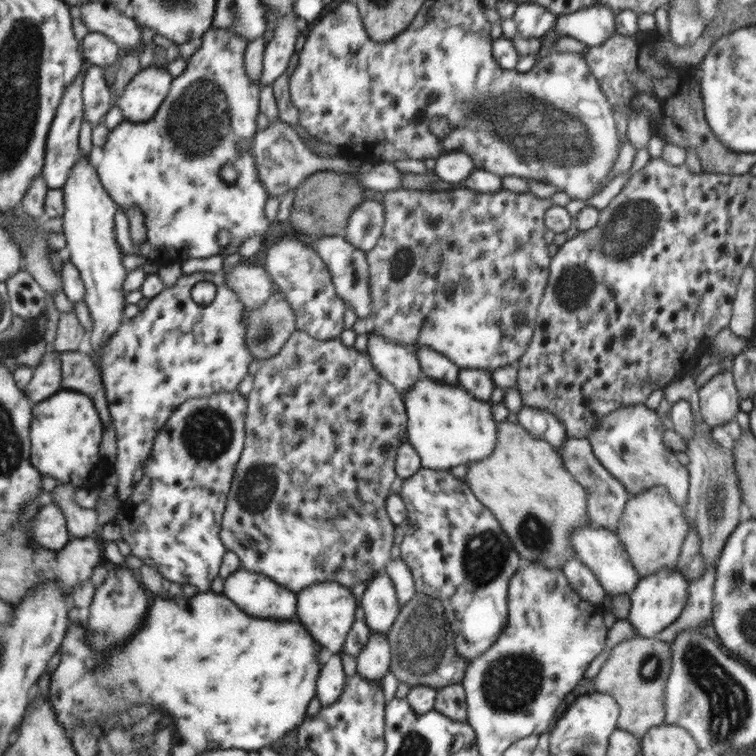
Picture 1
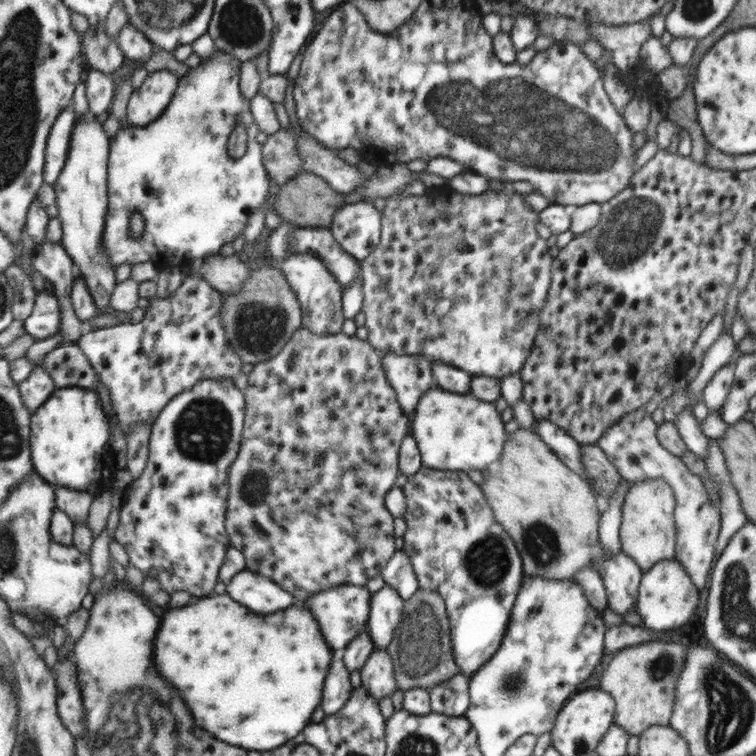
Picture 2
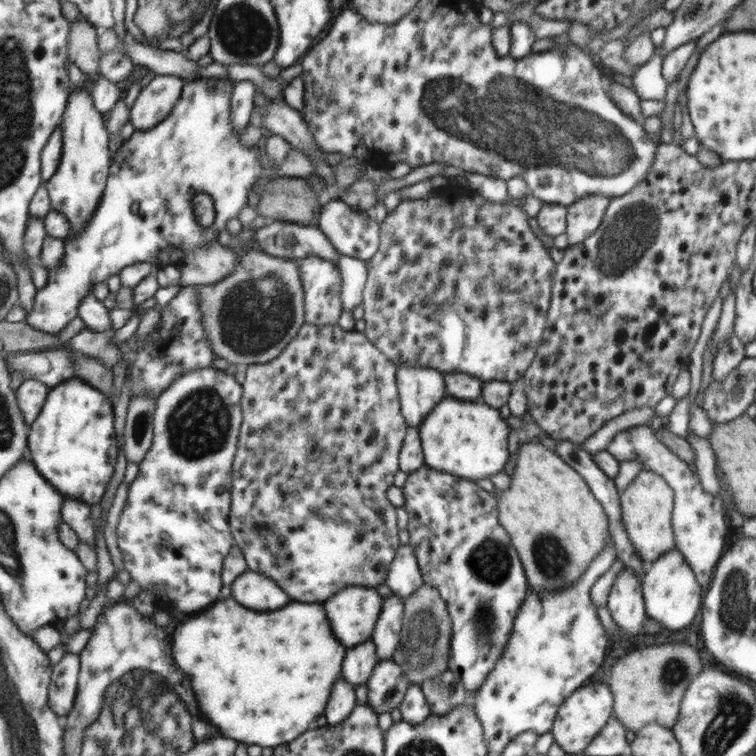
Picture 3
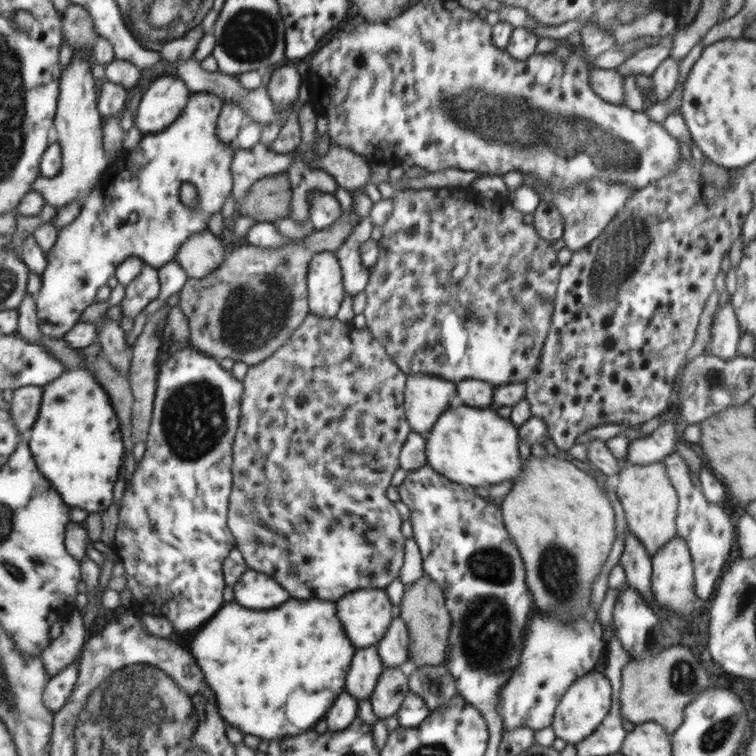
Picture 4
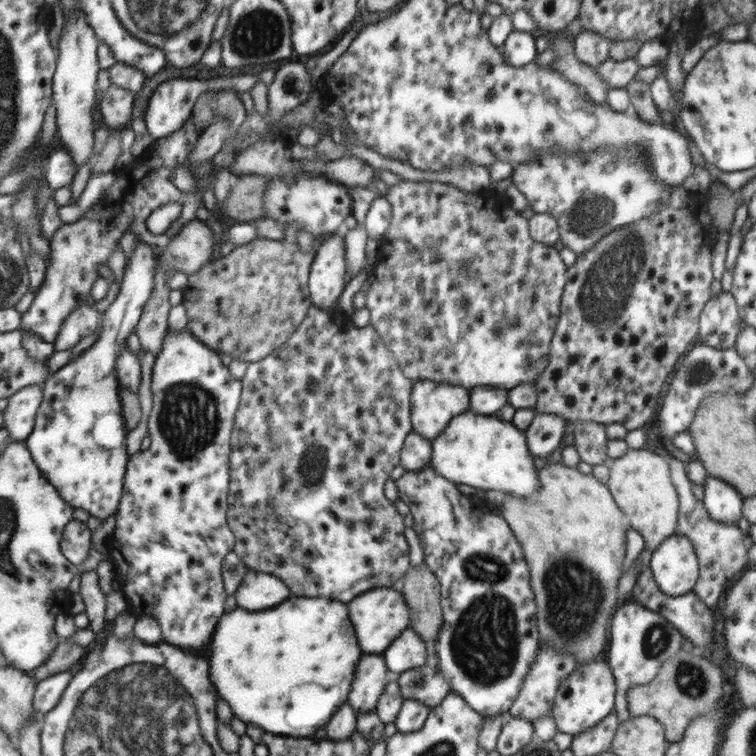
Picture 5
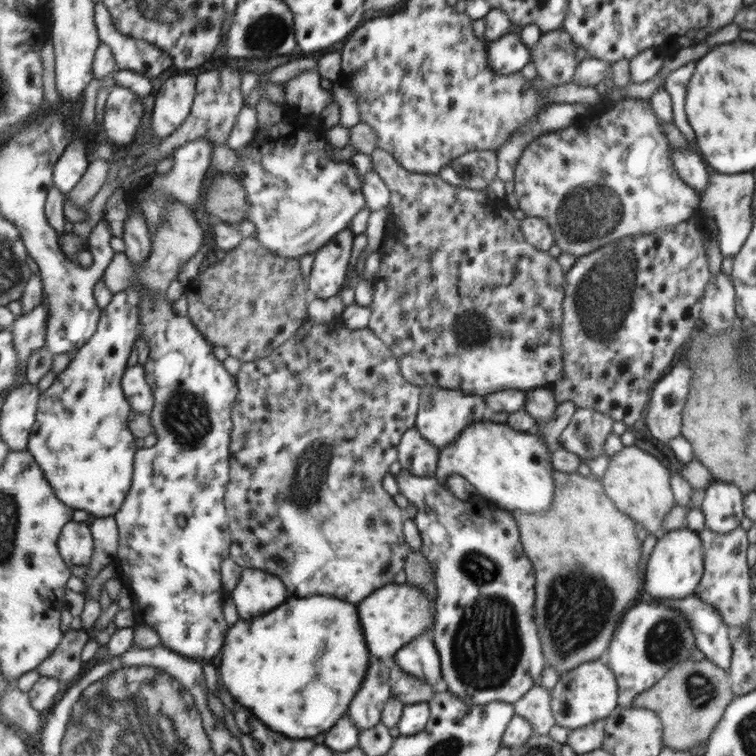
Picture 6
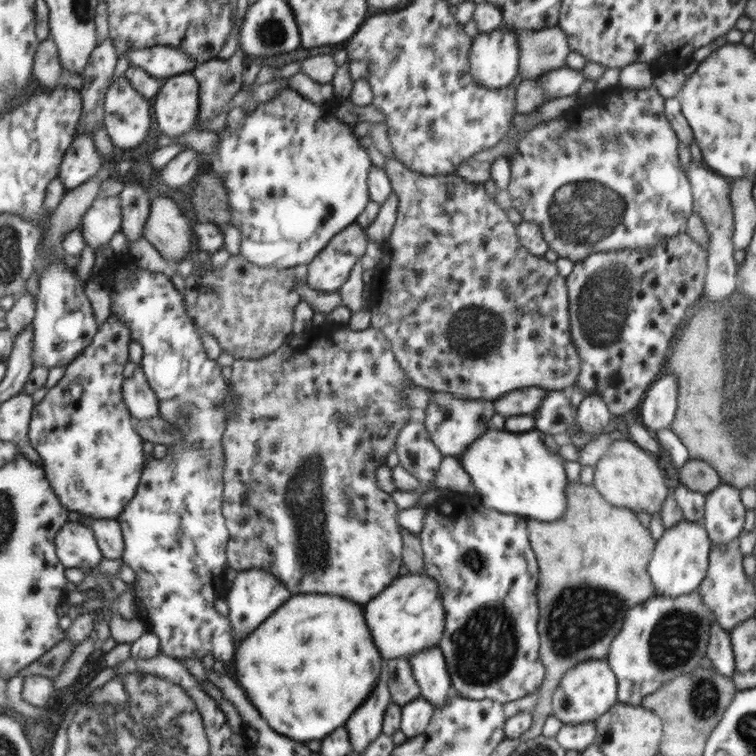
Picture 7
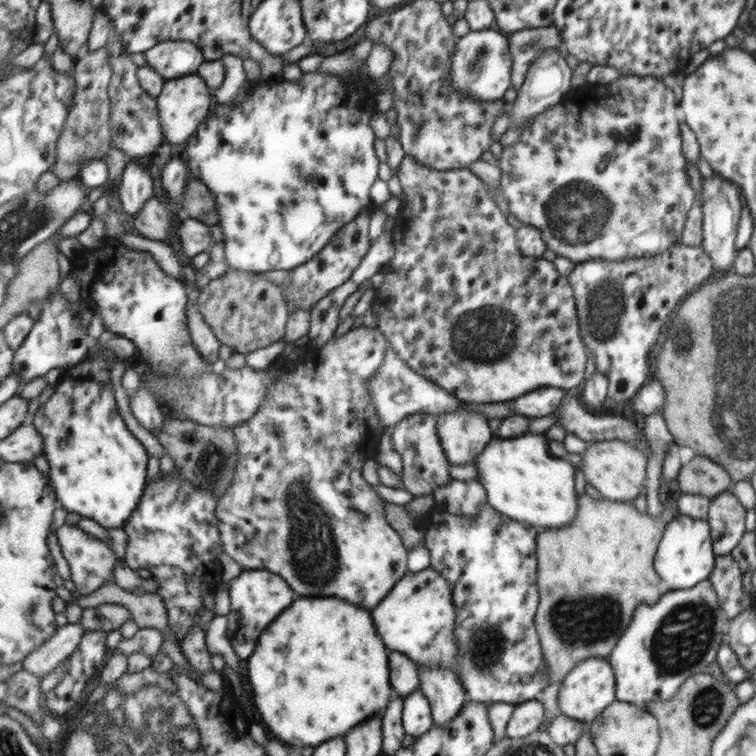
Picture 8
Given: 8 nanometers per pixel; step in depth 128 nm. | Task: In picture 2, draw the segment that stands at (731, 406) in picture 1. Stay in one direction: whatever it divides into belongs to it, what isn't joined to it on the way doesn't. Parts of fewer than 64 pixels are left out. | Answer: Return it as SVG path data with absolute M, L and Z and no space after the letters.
M736 346L736 352L734 356L730 358L730 364L724 364L718 372L715 372L713 378L708 382L704 390L702 391L701 399L704 400L704 404L708 406L710 413L720 412L722 404L726 402L728 394L730 394L730 386L732 386L735 376L736 361L742 353Z

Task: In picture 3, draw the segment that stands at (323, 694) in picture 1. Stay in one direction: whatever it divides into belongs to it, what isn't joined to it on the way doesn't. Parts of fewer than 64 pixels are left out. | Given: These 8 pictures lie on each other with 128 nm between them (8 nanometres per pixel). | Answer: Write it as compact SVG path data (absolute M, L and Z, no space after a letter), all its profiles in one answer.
M341 674L339 680L336 680L331 698L328 700L327 710L324 713L328 719L327 725L335 726L343 722L350 715L356 703L355 687L348 683Z

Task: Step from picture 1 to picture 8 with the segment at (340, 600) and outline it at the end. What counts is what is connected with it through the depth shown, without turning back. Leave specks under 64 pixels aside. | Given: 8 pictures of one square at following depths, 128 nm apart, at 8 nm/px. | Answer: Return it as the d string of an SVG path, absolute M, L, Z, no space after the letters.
M432 567L404 576L390 590L390 593L379 605L372 610L372 618L376 618L376 626L380 626L380 634L384 638L388 650L401 653L410 658L418 667L446 667L454 669L459 664L459 648L455 642L456 619L458 614L455 610L452 598L452 586L443 578L439 571Z

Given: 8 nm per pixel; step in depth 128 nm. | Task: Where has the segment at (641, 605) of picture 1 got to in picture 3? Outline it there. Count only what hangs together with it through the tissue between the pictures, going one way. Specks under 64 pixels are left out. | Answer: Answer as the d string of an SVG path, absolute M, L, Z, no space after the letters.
M678 548L665 553L658 560L649 564L641 579L648 618L660 622L664 628L668 630L686 628L700 612L702 588L700 588L695 571L691 569L687 559Z

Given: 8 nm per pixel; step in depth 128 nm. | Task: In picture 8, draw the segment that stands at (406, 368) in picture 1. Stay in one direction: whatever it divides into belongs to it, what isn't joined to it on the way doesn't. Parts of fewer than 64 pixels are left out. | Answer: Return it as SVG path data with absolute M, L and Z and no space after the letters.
M462 409L442 413L437 418L443 450L452 464L474 464L491 444L492 432L484 413Z

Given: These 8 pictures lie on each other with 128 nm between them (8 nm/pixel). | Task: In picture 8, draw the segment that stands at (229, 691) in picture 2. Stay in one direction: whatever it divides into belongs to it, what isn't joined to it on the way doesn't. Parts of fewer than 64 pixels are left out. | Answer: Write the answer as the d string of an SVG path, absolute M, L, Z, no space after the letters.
M298 598L296 602L292 602L292 610L283 612L284 614L280 614L280 618L276 618L276 622L272 622L272 626L268 626L268 630L264 630L264 638L260 638L260 650L256 650L256 654L252 654L246 659L246 678L250 700L253 707L256 706L255 710L258 710L262 720L266 722L267 732L274 734L281 741L300 746L300 748L317 747L331 738L350 733L352 729L362 725L368 718L375 717L375 714L386 712L391 683L391 680L388 680L389 658L386 658L386 646L382 644L383 640L380 640L382 636L376 634L370 612L366 612L354 604L348 604L340 598Z

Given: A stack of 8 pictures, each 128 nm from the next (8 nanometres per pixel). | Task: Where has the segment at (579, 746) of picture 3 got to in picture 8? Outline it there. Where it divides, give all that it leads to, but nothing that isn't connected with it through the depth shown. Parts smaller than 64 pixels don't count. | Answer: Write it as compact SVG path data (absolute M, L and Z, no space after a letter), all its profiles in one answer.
M588 658L586 661L580 661L563 678L557 698L562 715L588 724L602 716L616 700L618 700L618 685L615 670L608 659L602 658Z

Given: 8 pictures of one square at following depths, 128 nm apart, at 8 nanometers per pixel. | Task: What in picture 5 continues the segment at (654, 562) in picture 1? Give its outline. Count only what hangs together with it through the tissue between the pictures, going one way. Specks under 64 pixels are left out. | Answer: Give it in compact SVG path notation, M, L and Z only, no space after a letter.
M632 448L623 457L613 459L609 467L608 486L620 510L628 515L629 526L634 528L645 540L645 548L656 550L674 532L678 516L678 497L674 482L670 482L670 468L655 452Z

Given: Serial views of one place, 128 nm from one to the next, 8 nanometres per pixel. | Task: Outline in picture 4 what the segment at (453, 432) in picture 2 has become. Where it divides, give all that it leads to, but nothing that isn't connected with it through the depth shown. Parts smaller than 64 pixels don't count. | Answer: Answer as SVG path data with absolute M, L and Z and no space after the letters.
M470 405L448 408L443 416L436 421L435 428L426 434L428 437L428 466L439 471L441 475L452 481L473 487L488 487L505 482L505 480L520 480L524 472L524 460L519 453L519 429L511 419L498 415L496 408L480 409Z

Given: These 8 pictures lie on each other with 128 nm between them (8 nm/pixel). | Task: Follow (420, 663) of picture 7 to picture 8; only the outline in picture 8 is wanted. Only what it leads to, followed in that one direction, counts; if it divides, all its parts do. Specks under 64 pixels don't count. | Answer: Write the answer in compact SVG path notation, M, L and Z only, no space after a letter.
M419 667L419 688L427 696L436 726L448 726L464 708L466 689L456 671L446 667Z

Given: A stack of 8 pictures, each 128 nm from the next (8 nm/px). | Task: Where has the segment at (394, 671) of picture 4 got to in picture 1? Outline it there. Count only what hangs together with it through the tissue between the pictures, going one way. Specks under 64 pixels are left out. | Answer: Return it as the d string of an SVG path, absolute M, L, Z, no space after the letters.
M371 633L371 639L356 660L356 673L368 681L382 682L382 677L390 670L391 653L388 635Z

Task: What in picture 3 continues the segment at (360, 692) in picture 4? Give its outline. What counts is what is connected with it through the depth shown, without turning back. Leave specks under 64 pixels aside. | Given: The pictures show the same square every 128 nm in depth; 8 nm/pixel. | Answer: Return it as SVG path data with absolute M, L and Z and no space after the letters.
M373 641L362 642L348 650L343 662L342 676L352 686L367 684L378 663L378 648Z

